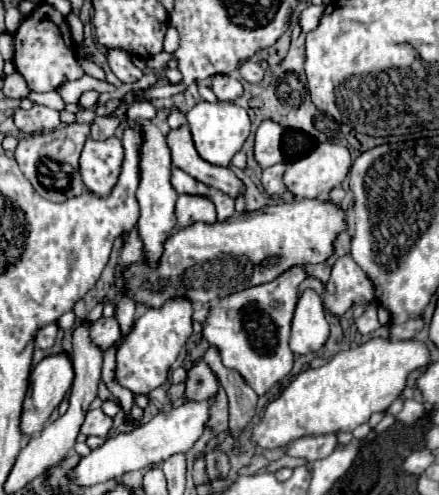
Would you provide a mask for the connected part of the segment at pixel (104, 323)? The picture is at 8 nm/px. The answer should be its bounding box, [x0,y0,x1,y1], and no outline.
[91,316,121,350]

